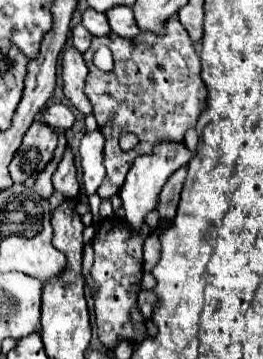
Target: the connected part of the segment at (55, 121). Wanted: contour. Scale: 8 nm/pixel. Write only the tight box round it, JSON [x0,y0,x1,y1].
[44,104,74,130]

